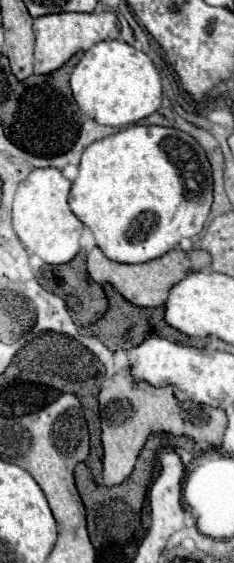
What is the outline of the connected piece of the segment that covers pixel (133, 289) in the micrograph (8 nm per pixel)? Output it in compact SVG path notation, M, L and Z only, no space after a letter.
M94 248L90 254L88 254L88 274L94 282L98 284L112 284L128 302L132 302L134 306L142 306L142 308L154 308L154 306L162 306L166 304L166 298L168 298L168 292L170 292L170 286L174 286L174 282L180 282L182 278L186 278L186 274L194 272L194 270L200 270L204 266L208 266L208 254L202 252L202 256L198 252L184 252L180 248L156 258L156 260L150 260L150 262L144 262L144 264L120 264L120 262L112 262L108 260L100 248Z

